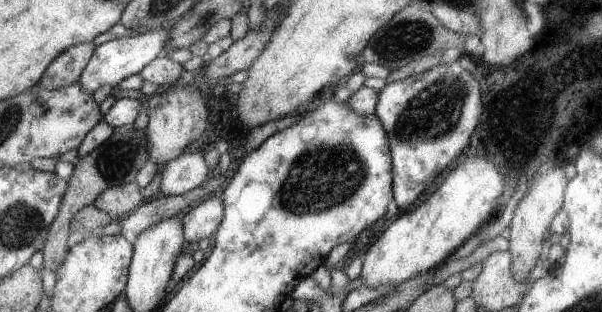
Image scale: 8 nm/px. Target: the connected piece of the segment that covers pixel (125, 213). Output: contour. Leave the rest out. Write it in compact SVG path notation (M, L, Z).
M134 181L107 189L94 200L93 204L114 220L119 221L128 217L143 202L140 188Z

